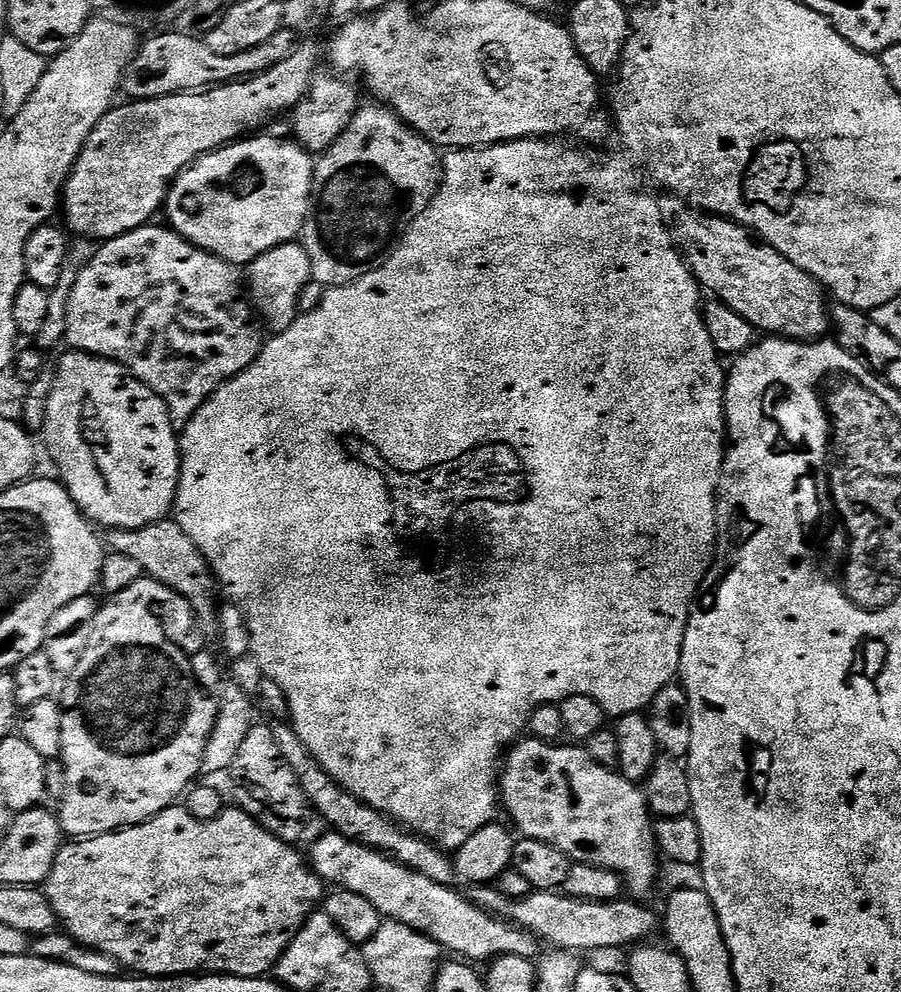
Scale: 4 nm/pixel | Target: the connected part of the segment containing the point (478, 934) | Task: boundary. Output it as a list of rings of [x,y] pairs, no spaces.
[[[328,830],[325,836],[320,836],[312,844],[312,856],[310,855],[310,867],[325,885],[335,886],[337,889],[354,894],[362,894],[362,898],[368,899],[374,907],[380,911],[384,920],[393,920],[402,926],[410,926],[410,930],[421,932],[439,944],[445,953],[453,952],[453,957],[463,958],[468,962],[491,962],[500,956],[521,956],[527,960],[535,957],[538,941],[532,933],[525,928],[517,928],[515,924],[498,916],[492,916],[486,910],[482,910],[477,904],[472,903],[467,895],[459,896],[455,887],[439,884],[426,874],[418,874],[406,866],[402,866],[397,860],[391,860],[373,848],[362,846],[342,834]]]

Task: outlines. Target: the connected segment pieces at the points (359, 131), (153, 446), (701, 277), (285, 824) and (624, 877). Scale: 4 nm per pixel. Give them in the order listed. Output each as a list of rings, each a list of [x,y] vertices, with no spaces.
[[[376,102],[369,105],[369,108],[356,109],[342,138],[338,138],[338,142],[323,152],[314,164],[310,205],[314,215],[310,214],[304,220],[302,243],[310,258],[312,279],[325,289],[353,284],[358,278],[381,268],[409,226],[430,207],[444,178],[441,149],[425,136],[418,135],[391,108]]]
[[[68,350],[65,353],[60,360],[60,365],[55,365],[54,368],[56,381],[48,399],[46,422],[42,429],[44,444],[48,447],[48,452],[52,455],[57,470],[60,471],[58,473],[60,483],[64,485],[72,501],[80,507],[80,511],[88,517],[93,525],[99,526],[101,529],[141,528],[165,519],[173,511],[176,502],[176,487],[180,481],[180,441],[166,402],[161,396],[154,394],[154,390],[150,390],[138,378],[134,378],[132,373],[127,372],[121,364],[115,364],[112,360],[103,360],[100,356],[88,356],[85,352]]]
[[[692,214],[674,228],[674,240],[682,253],[683,263],[688,265],[697,284],[709,297],[721,300],[734,314],[742,314],[746,322],[764,334],[782,336],[785,340],[819,340],[830,332],[830,304],[824,301],[825,289],[820,281],[806,274],[790,258],[778,254],[774,246],[760,239],[749,228],[742,227],[735,220],[725,220],[723,216]]]
[[[253,723],[250,734],[246,734],[234,758],[231,776],[235,803],[249,812],[270,834],[280,840],[296,842],[310,817],[310,805],[302,794],[302,786],[298,786],[298,778],[294,778],[294,770],[286,766],[286,758],[282,758],[282,750],[278,750],[278,742],[274,742],[274,734],[267,723]]]
[[[524,738],[507,749],[498,772],[498,796],[502,808],[520,827],[521,837],[546,842],[568,856],[569,861],[615,872],[633,897],[644,898],[656,884],[658,849],[653,832],[654,817],[648,811],[644,793],[619,771],[598,766],[580,746],[563,748],[563,743]]]

